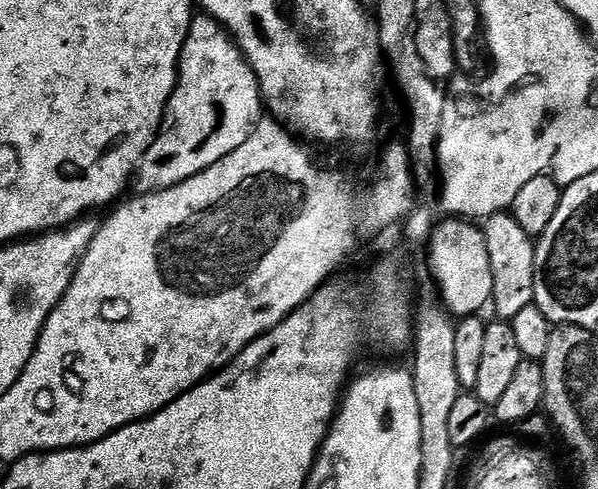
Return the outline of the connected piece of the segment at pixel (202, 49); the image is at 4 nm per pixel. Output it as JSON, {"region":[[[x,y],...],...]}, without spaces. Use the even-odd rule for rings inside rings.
{"region":[[[193,17],[192,27],[186,36],[186,44],[180,57],[180,77],[176,79],[176,87],[171,100],[168,101],[164,124],[160,127],[156,139],[152,141],[151,148],[144,153],[144,159],[136,167],[134,186],[140,189],[137,191],[145,195],[157,190],[169,190],[218,164],[218,160],[230,156],[230,152],[246,144],[246,140],[261,121],[260,110],[262,114],[260,82],[252,71],[251,64],[245,60],[240,47],[232,41],[232,35],[212,18]]]}

